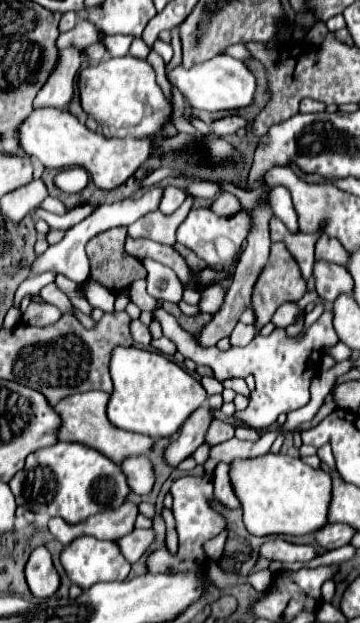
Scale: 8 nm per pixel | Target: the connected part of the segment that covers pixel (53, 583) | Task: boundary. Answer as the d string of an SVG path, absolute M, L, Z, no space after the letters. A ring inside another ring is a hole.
M37 547L31 553L27 567L25 567L25 577L27 577L27 585L31 593L37 599L47 599L59 589L61 579L59 579L59 573L53 565L53 559L47 547Z

